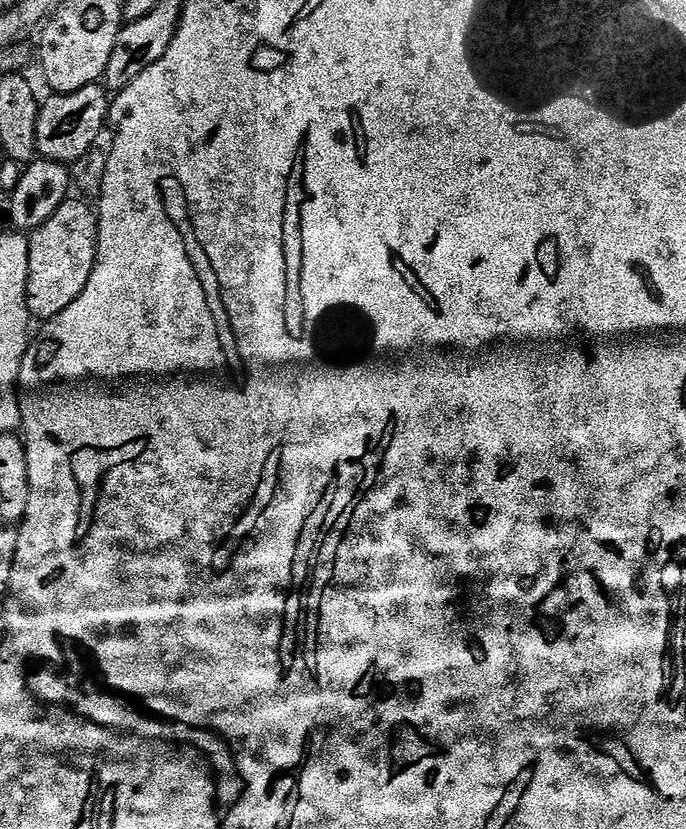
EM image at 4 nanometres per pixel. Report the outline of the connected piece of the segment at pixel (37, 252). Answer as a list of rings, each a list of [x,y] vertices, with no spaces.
[[[53,218],[31,237],[32,244],[28,251],[28,311],[40,320],[52,320],[63,317],[64,313],[76,303],[76,299],[86,290],[86,282],[90,282],[90,274],[96,261],[96,228],[84,220],[68,220],[59,224]]]

